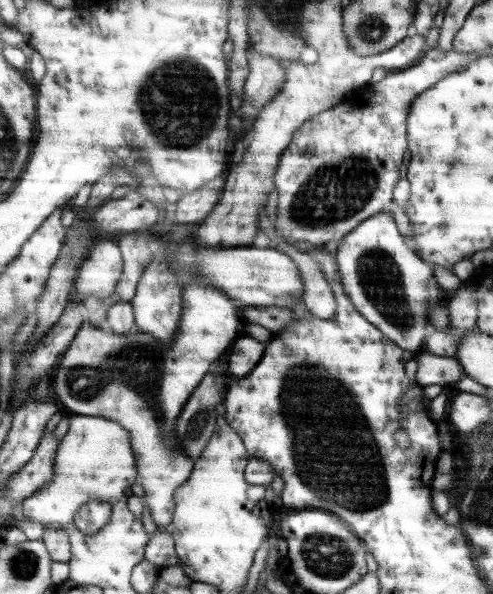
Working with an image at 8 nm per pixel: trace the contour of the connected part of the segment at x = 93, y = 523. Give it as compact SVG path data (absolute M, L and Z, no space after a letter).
M90 499L86 505L78 509L74 517L79 535L92 536L92 534L106 527L112 516L112 505L100 499Z

